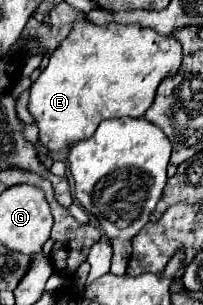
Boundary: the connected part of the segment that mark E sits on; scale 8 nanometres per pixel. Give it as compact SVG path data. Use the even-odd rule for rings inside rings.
M77 22L73 32L65 42L51 54L47 68L31 86L29 112L37 120L39 138L45 148L57 152L61 148L71 148L81 138L91 138L99 122L109 118L139 118L153 104L157 86L167 78L175 76L181 68L181 44L173 36L157 34L141 24L117 24L109 22L105 26L93 26L89 22Z

